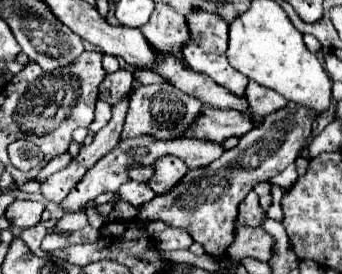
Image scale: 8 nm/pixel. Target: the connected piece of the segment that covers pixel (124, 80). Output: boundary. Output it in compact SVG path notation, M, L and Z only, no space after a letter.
M118 70L114 74L106 74L104 82L100 84L98 98L108 102L110 106L114 106L128 94L128 86L132 86L132 72L130 70Z

